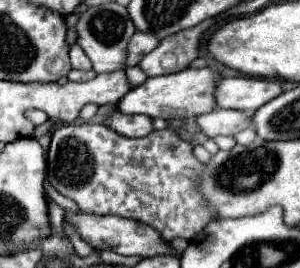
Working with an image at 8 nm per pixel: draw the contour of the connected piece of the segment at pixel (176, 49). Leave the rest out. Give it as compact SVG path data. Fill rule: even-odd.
M202 21L196 27L178 31L170 37L164 37L160 45L150 51L142 61L140 67L148 77L178 73L186 69L198 57L198 41L200 35L212 25L212 21Z

